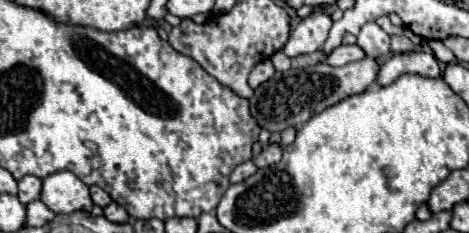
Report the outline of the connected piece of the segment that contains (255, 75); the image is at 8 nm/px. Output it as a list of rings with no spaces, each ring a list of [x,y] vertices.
[[[266,58],[266,60],[262,60],[262,62],[258,62],[252,70],[250,70],[250,78],[248,78],[248,84],[250,84],[250,88],[256,88],[256,86],[260,86],[262,82],[266,82],[268,78],[272,78],[272,74],[274,74],[276,70],[274,70],[274,66],[272,66],[272,62]]]

